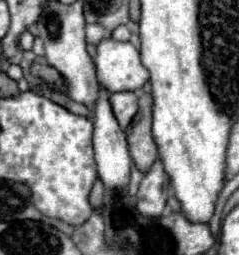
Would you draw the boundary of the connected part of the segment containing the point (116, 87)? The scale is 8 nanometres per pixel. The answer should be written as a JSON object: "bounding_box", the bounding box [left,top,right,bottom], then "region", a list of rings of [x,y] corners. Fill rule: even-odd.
{"bounding_box":[93,37,149,93],"region":[[[107,37],[97,45],[93,61],[99,85],[109,93],[139,91],[149,81],[149,71],[141,65],[139,51],[131,43]]]}

